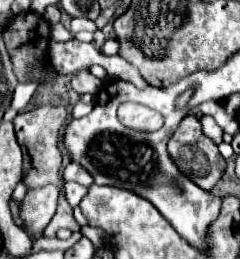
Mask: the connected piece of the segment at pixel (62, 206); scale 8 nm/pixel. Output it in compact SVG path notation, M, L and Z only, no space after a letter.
M61 191L57 213L55 213L55 217L51 219L51 223L45 227L43 235L45 235L45 237L55 237L55 233L57 233L59 229L63 229L63 227L65 227L65 229L71 229L71 231L77 231L77 229L79 229L77 221L73 219L73 207L67 203L67 199L63 197L63 191Z

